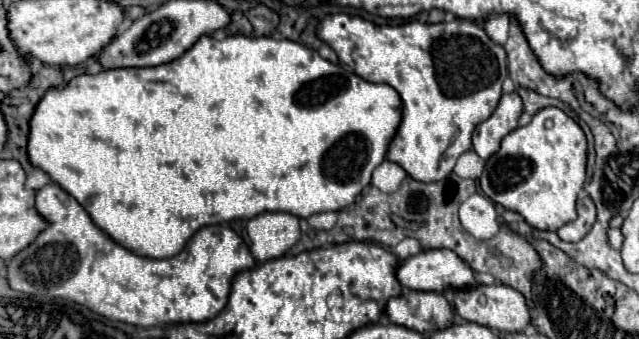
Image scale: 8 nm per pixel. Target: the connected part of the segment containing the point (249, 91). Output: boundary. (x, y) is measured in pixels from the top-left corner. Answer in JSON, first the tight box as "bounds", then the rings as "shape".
{"bounds":[27,35,401,257],"shape":[[[227,35],[217,41],[213,37],[201,37],[179,59],[141,69],[109,69],[97,75],[79,75],[65,89],[49,89],[35,107],[31,117],[31,133],[27,139],[27,153],[35,167],[43,169],[55,183],[71,193],[93,217],[93,221],[115,241],[143,253],[145,257],[173,257],[183,249],[195,231],[207,225],[219,225],[221,221],[253,219],[263,211],[287,211],[297,217],[311,217],[315,213],[339,211],[351,205],[357,195],[371,183],[373,169],[385,159],[391,139],[401,123],[401,97],[391,85],[377,85],[361,79],[345,65],[335,65],[323,59],[317,51],[289,39],[273,37],[247,37]]]}

